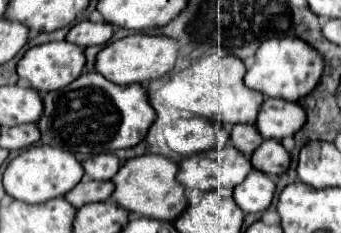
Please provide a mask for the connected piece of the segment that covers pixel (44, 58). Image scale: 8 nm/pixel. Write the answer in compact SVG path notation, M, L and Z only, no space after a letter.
M67 40L29 48L17 62L17 74L37 92L51 92L71 84L85 66L83 50Z

